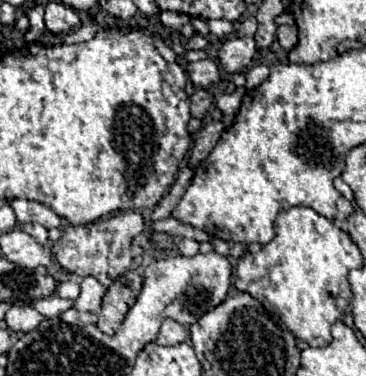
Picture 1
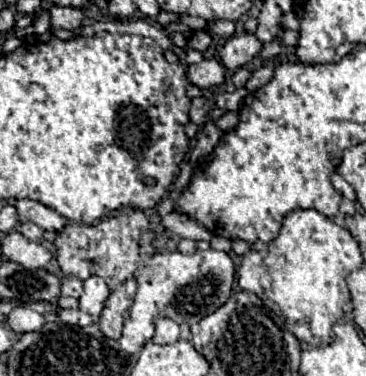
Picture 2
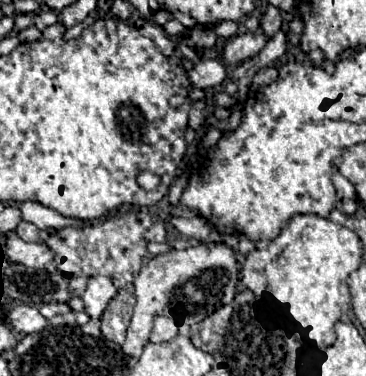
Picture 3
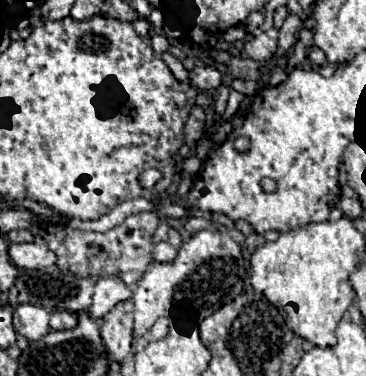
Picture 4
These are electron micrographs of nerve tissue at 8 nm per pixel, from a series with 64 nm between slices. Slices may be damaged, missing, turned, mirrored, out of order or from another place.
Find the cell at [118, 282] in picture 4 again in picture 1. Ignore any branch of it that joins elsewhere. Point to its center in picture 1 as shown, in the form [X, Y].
[92, 295]

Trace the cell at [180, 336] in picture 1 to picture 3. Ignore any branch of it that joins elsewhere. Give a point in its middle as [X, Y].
[165, 329]

